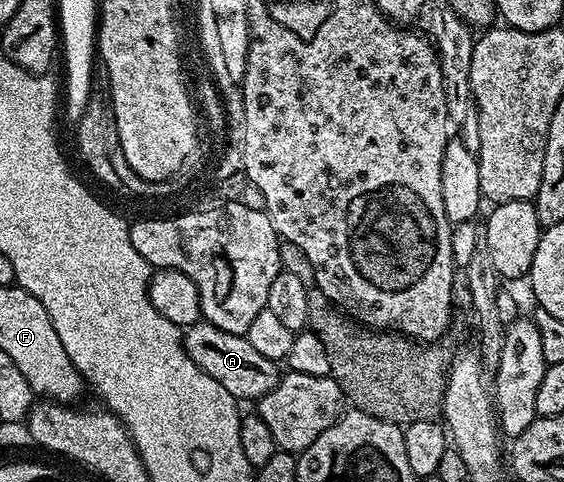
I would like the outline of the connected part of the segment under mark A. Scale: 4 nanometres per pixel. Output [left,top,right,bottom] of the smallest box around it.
[184,319,280,402]

